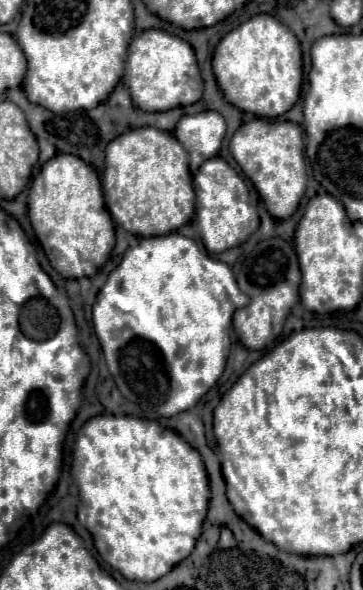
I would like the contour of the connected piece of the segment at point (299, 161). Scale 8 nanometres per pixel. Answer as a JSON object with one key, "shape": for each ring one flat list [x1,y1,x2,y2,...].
{"shape":[[255,118,251,122,245,122,233,134,229,148,237,164,261,194,269,214,273,218,289,218,297,210,299,200,305,194,305,154,301,126,289,120]]}

